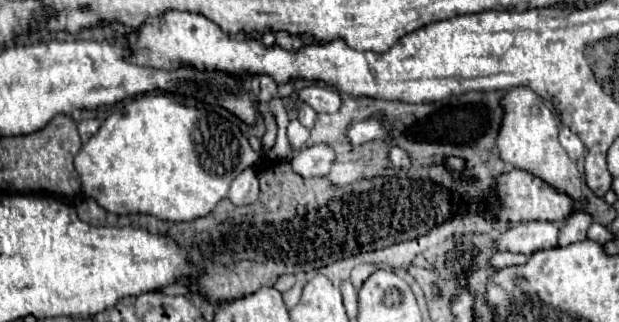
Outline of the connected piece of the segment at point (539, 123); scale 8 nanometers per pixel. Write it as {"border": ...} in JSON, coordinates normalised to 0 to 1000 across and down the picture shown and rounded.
{"border":[[[827,273],[817,286],[817,379],[811,379],[811,416],[805,416],[805,478],[814,503],[827,509],[830,522],[850,528],[859,547],[879,559],[901,596],[911,596],[924,615],[924,665],[908,689],[901,764],[918,764],[924,752],[947,745],[950,702],[956,696],[956,665],[943,652],[943,609],[940,609],[940,547],[931,528],[931,509],[918,491],[914,466],[908,466],[901,441],[901,366],[882,335],[879,311],[863,292],[856,273]]]}

